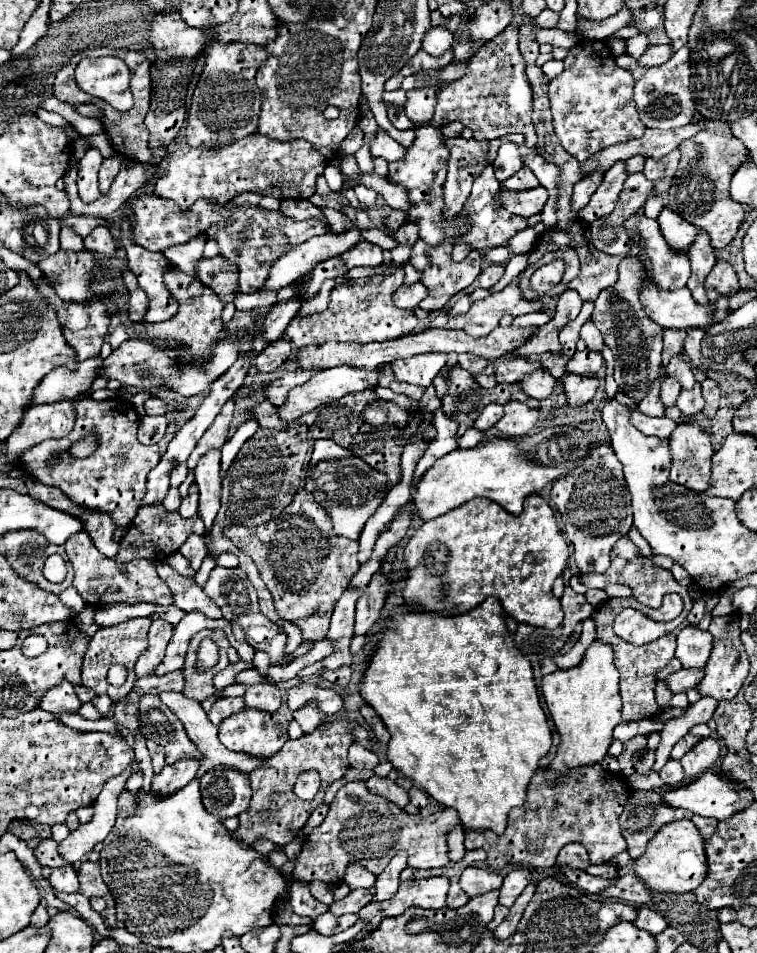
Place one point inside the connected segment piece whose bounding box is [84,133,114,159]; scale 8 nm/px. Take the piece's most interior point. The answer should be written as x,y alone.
102,143

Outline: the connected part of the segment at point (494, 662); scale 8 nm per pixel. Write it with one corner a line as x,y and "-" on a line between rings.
488,597
484,603
474,607
466,615
458,617
440,617
440,615
430,615
430,613
418,613
418,611
408,611
408,609
392,609
388,613
392,621
386,621
384,633
386,637
378,643
372,661
364,673
364,681
360,685
360,693
368,705
376,709
376,713
382,717
384,725
390,731
390,741
388,741
388,759
390,763
404,773
404,777
412,779
416,785
420,785
434,801
452,807
458,811
462,819
462,827
470,831
494,831
496,835
502,835
506,829
506,817
512,807
520,807
526,803
526,793
528,785
538,769
538,763
544,755
548,755
550,745
552,745
552,733
548,727
548,719
542,711
536,683
532,677
532,667
530,661
514,647
512,635
508,633
504,625
504,611
500,607
498,597

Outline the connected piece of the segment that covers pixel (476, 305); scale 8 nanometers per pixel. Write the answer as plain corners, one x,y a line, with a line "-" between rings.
512,281
506,289
492,293
490,297
486,297
482,301
474,301
470,311
464,315
450,315
448,311
440,311
432,319
432,327
462,329
464,333
468,333
472,337
484,337
492,329
498,327
498,321
504,313
524,315
524,313
532,313
532,311
540,311
540,303
522,299
516,281

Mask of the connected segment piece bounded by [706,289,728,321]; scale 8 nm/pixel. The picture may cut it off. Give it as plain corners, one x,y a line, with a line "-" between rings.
706,289
708,299
712,299
716,303
716,313
714,313
714,321
722,321
728,315
728,297
722,297
718,291
714,289

